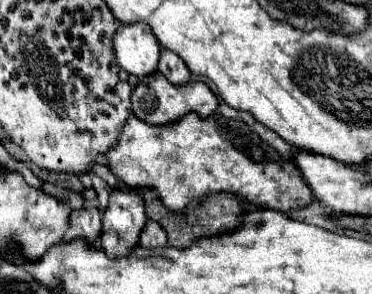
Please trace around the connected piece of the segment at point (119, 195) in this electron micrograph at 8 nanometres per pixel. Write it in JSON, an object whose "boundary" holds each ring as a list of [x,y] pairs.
{"boundary":[[[113,189],[103,211],[101,249],[111,257],[127,255],[137,245],[145,221],[141,193],[137,189]]]}

